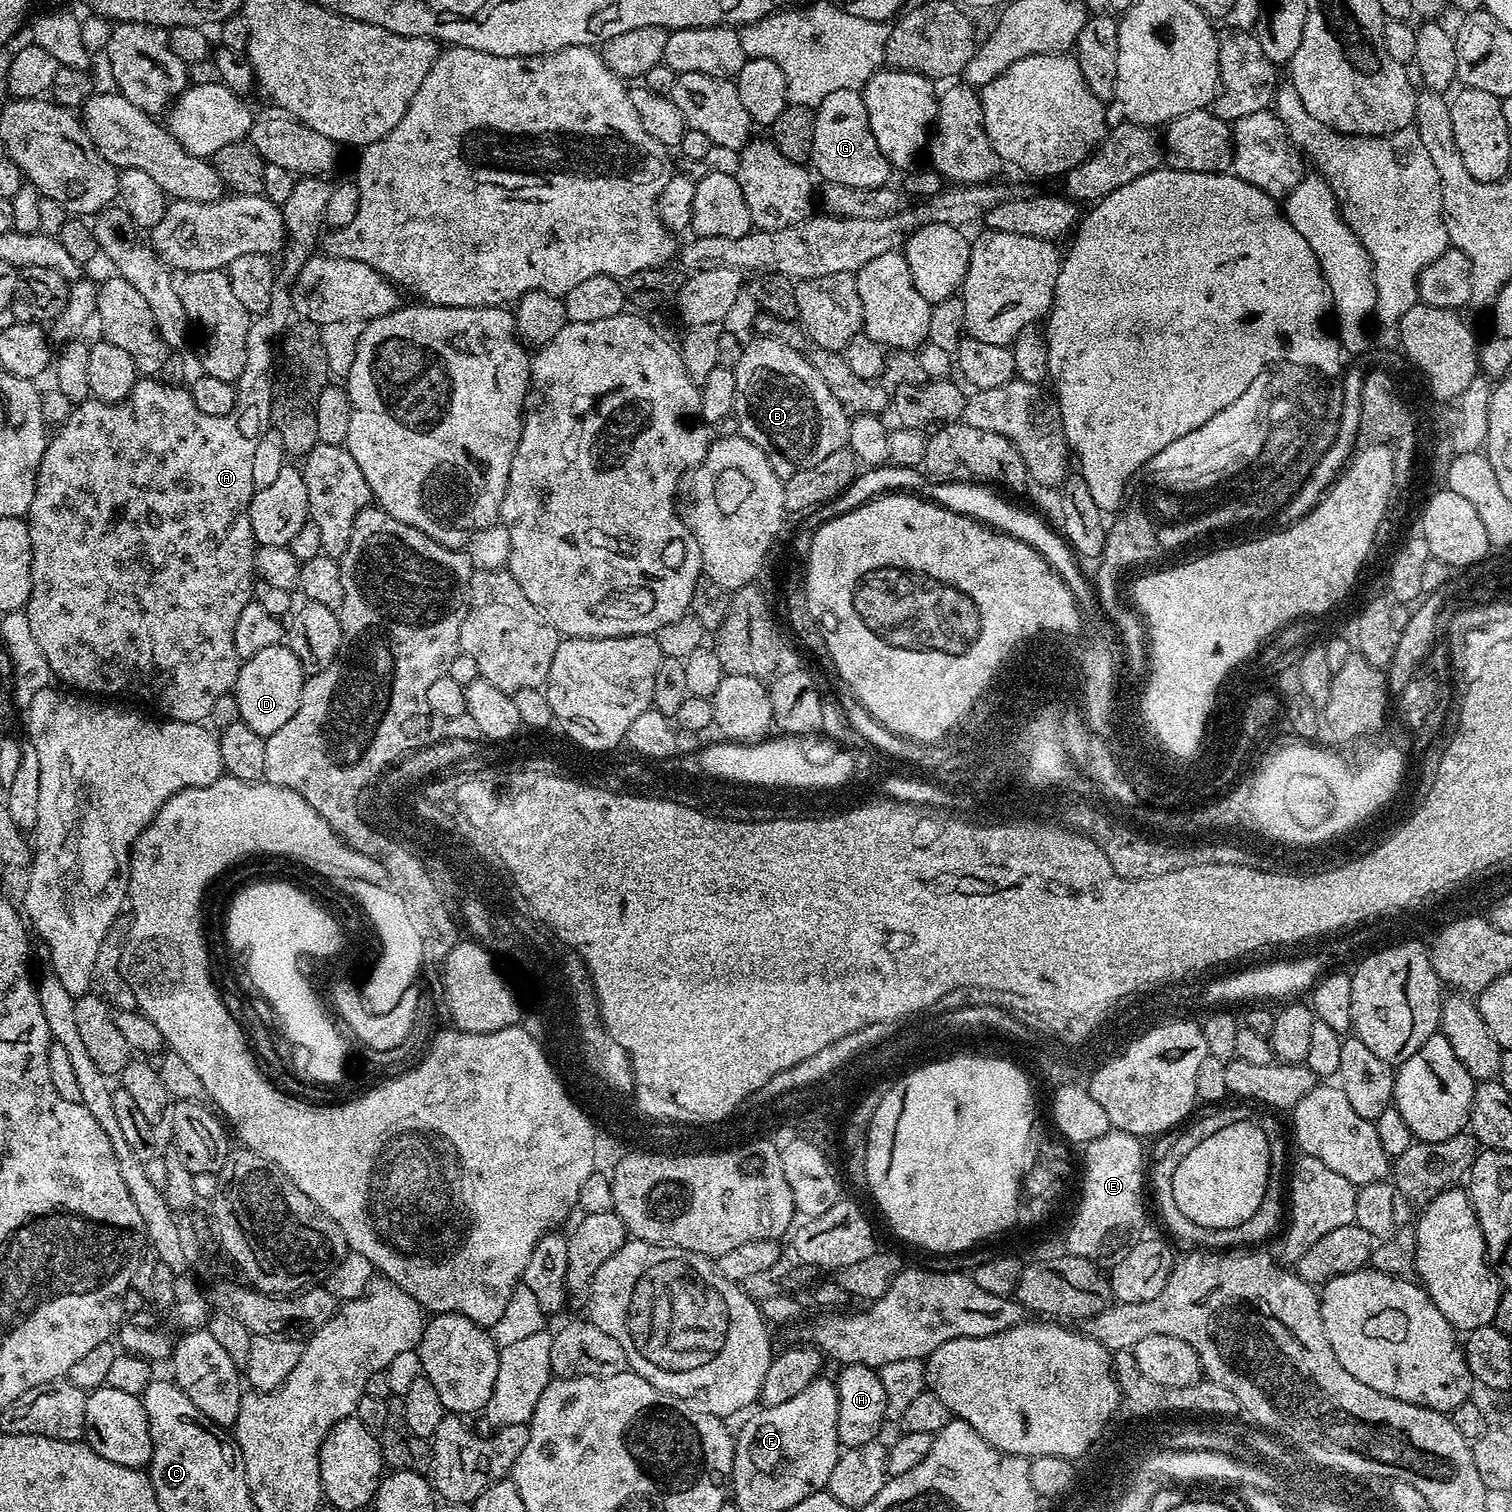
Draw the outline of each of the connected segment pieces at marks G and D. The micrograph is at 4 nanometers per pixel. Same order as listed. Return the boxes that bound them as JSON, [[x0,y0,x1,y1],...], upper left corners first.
[[810,88,890,187],[234,643,306,738]]

